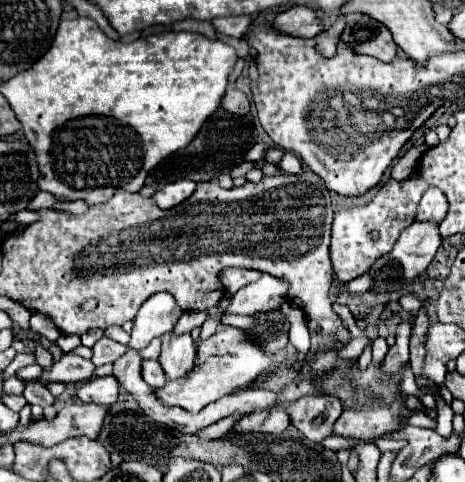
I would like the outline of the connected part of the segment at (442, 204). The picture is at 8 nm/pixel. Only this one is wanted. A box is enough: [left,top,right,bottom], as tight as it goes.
[416,187,448,223]

